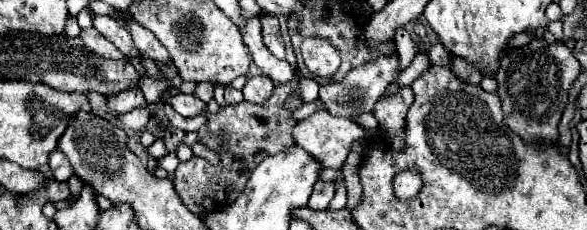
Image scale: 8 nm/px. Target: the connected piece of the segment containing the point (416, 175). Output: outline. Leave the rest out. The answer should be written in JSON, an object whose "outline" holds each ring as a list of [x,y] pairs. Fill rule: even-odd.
{"outline":[[[405,169],[405,171],[399,171],[395,177],[393,177],[393,189],[395,189],[395,197],[401,199],[401,201],[411,201],[419,195],[423,187],[423,179],[421,179],[421,173],[415,171],[415,169]]]}

